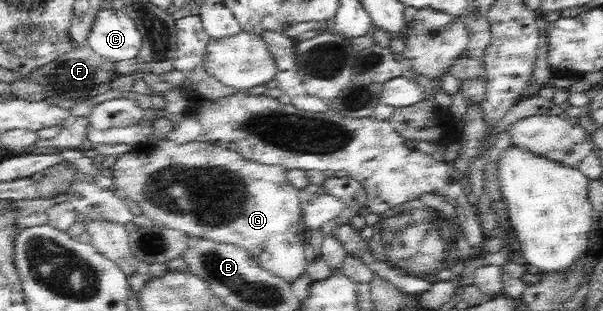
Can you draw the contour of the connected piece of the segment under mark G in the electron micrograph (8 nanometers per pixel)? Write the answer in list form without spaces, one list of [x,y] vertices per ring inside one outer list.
[[[152,139],[150,143],[139,146],[136,150],[127,152],[117,156],[117,160],[111,166],[113,170],[113,181],[118,191],[124,191],[122,200],[134,201],[140,206],[143,214],[151,220],[152,224],[160,225],[163,228],[175,229],[187,233],[192,238],[202,238],[208,241],[215,241],[221,244],[237,245],[245,249],[248,253],[253,254],[257,259],[257,263],[264,269],[272,272],[274,275],[285,279],[286,281],[294,281],[300,275],[305,273],[307,260],[304,258],[305,241],[307,240],[306,231],[304,231],[304,222],[302,222],[302,210],[300,204],[300,195],[302,191],[292,188],[292,185],[287,183],[287,171],[277,165],[263,165],[250,161],[242,157],[241,153],[220,147],[217,143],[211,144],[204,142],[201,139],[191,141],[190,143],[176,143],[170,139]]]

